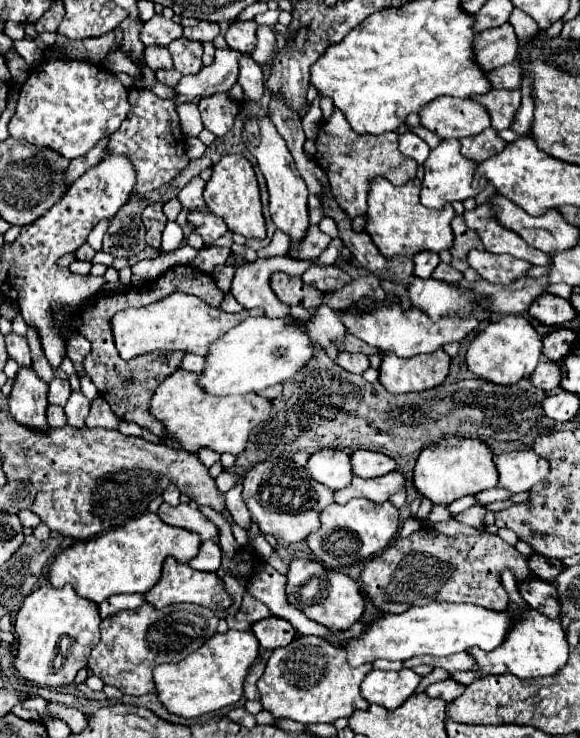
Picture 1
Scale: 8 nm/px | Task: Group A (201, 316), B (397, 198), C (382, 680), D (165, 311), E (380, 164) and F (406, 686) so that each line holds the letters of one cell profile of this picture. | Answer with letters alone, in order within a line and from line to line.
A D
B
C F
E

